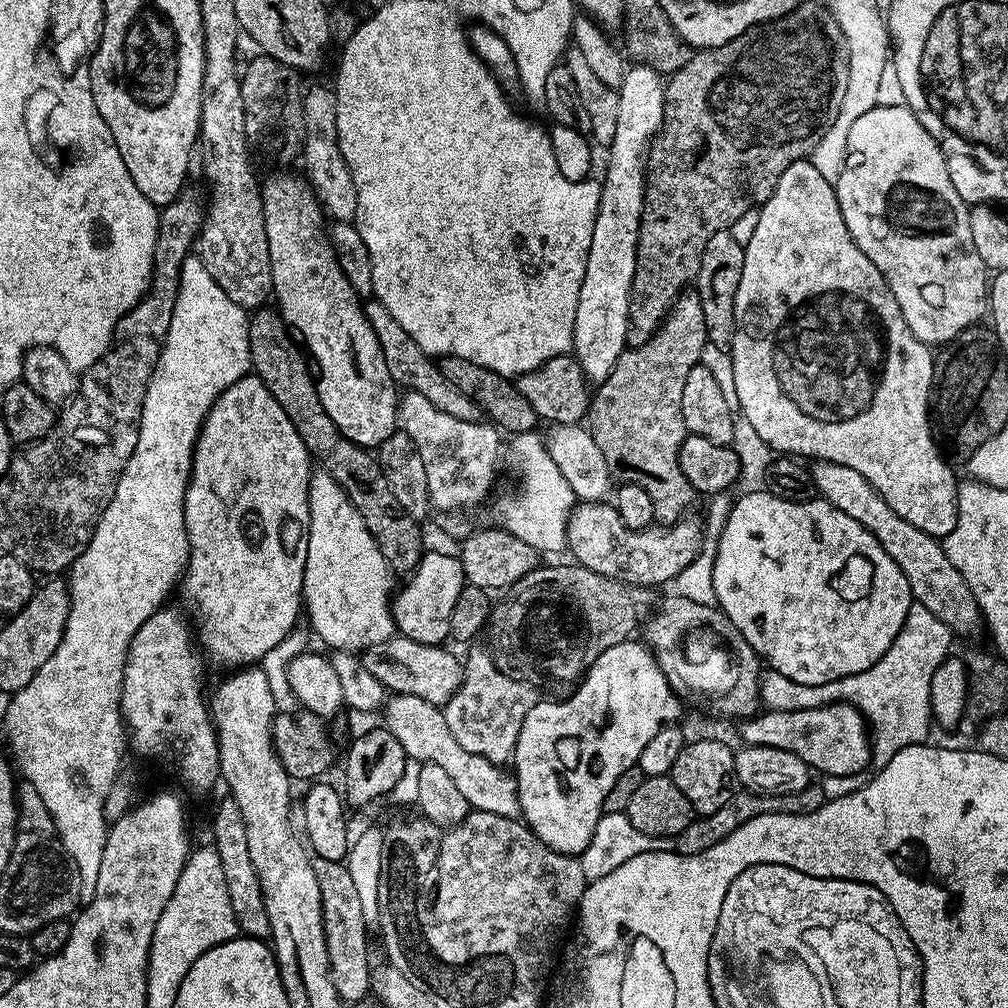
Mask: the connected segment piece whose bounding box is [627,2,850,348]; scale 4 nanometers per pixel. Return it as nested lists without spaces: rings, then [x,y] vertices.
[[[802,2],[793,12],[787,12],[777,20],[768,20],[765,24],[756,24],[750,30],[738,34],[730,42],[717,48],[701,48],[693,51],[690,62],[667,77],[664,85],[664,121],[656,139],[652,141],[646,157],[646,179],[644,182],[644,209],[638,234],[638,254],[636,255],[636,273],[632,283],[632,293],[628,296],[628,348],[637,348],[650,339],[660,329],[660,323],[668,317],[672,304],[695,281],[696,272],[702,262],[702,250],[714,234],[729,231],[748,211],[765,204],[772,191],[778,186],[778,178],[794,162],[811,157],[814,146],[826,134],[826,130],[838,118],[842,98],[846,94],[846,82],[850,78],[850,58],[846,38],[828,13],[823,3],[808,4]]]

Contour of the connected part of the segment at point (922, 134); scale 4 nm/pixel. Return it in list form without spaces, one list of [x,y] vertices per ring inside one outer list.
[[[876,105],[854,121],[846,138],[844,169],[834,187],[846,230],[850,230],[858,250],[886,278],[914,338],[929,346],[943,346],[959,332],[979,325],[983,316],[985,319],[989,311],[990,272],[978,258],[970,238],[969,205],[950,182],[950,170],[938,142],[911,108]]]

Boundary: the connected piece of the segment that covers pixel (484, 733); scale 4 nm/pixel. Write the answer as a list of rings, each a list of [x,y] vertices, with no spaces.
[[[487,647],[474,649],[463,666],[462,682],[442,708],[446,726],[450,726],[450,734],[470,754],[478,754],[478,758],[486,758],[492,764],[507,765],[516,749],[522,722],[526,722],[526,714],[538,702],[537,685],[502,674]]]

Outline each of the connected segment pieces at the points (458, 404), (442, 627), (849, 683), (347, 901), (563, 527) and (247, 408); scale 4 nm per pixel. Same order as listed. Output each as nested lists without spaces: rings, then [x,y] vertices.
[[[375,298],[369,299],[364,304],[364,313],[370,326],[374,326],[374,334],[382,346],[386,366],[401,389],[411,389],[411,391],[422,394],[422,398],[427,398],[432,405],[438,406],[438,410],[443,410],[445,414],[451,414],[454,418],[462,418],[464,422],[481,419],[480,407],[469,396],[462,394],[462,390],[458,390],[458,386],[454,386],[454,382],[449,382],[440,373],[439,363],[433,357],[425,354],[418,346],[418,342],[414,342],[414,338],[410,338],[410,334],[406,334],[406,330],[402,330],[402,326],[398,326],[398,322],[394,322],[390,310],[386,310],[384,304]]]
[[[425,551],[418,566],[407,577],[408,585],[395,593],[391,601],[392,616],[399,635],[409,636],[414,642],[443,645],[449,639],[451,614],[466,581],[459,555],[448,552]]]
[[[914,606],[906,614],[906,622],[894,638],[890,650],[862,674],[850,674],[834,682],[822,682],[818,686],[806,686],[771,670],[763,673],[760,682],[760,699],[773,712],[782,710],[806,710],[820,708],[823,704],[843,702],[852,704],[868,722],[872,741],[872,764],[877,769],[886,766],[898,750],[915,744],[923,744],[929,738],[928,727],[933,727],[930,706],[930,682],[934,670],[943,660],[949,659],[954,633],[930,610]]]
[[[317,855],[311,857],[311,862],[322,898],[326,950],[332,967],[334,990],[338,990],[345,1005],[356,1004],[364,995],[369,995],[373,981],[370,972],[368,976],[368,952],[364,949],[368,944],[370,926],[362,918],[362,897],[350,878],[347,863]]]
[[[539,431],[518,432],[511,437],[512,460],[516,463],[516,472],[524,479],[524,489],[520,492],[517,500],[508,500],[504,504],[504,520],[502,527],[508,532],[513,532],[522,542],[526,542],[537,553],[564,552],[568,546],[568,516],[572,513],[577,503],[576,495],[570,490],[570,482],[562,476],[562,470],[558,470],[554,458],[550,458],[550,450],[543,435]]]
[[[255,374],[244,376],[238,382],[234,382],[234,386],[225,388],[222,395],[217,396],[216,401],[212,404],[212,409],[208,411],[208,417],[204,420],[204,425],[200,428],[200,437],[196,439],[196,449],[192,452],[192,476],[188,480],[186,494],[184,495],[184,531],[186,533],[187,543],[190,545],[190,551],[187,553],[188,566],[182,573],[182,588],[184,584],[184,596],[192,603],[192,612],[196,615],[196,624],[200,627],[200,644],[204,647],[204,652],[216,664],[228,668],[224,670],[239,670],[249,666],[256,666],[263,661],[266,654],[270,654],[274,650],[274,646],[278,646],[282,642],[282,638],[286,638],[297,627],[296,619],[302,616],[302,601],[304,598],[304,567],[306,566],[306,558],[308,557],[308,531],[310,530],[310,506],[308,505],[308,481],[312,478],[314,471],[314,460],[310,455],[308,447],[302,442],[302,438],[298,438],[298,430],[290,422],[290,418],[286,414],[286,410],[282,410],[282,406],[278,406],[278,402],[274,398],[274,394],[270,394],[270,390],[266,390],[266,386]]]

